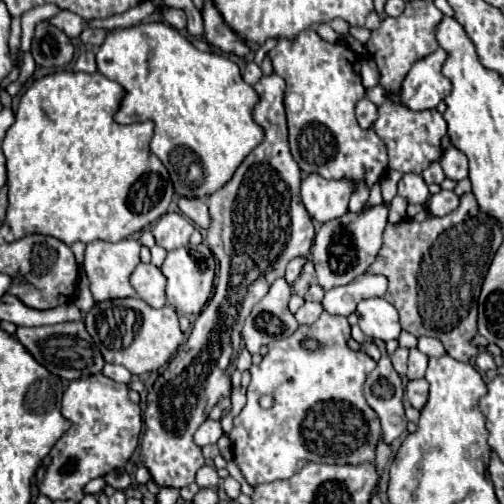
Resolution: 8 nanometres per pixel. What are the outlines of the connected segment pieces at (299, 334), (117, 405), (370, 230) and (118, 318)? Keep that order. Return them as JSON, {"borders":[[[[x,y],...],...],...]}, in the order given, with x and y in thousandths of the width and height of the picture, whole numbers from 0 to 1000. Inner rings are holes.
{"borders":[[[[639,621],[623,645],[595,645],[571,673],[544,677],[532,685],[532,704],[516,724],[496,732],[500,756],[492,764],[492,796],[484,812],[464,827],[464,847],[456,855],[456,875],[464,887],[464,919],[480,935],[484,950],[508,966],[516,958],[536,958],[548,950],[575,950],[591,938],[611,915],[623,919],[722,919],[742,915],[746,879],[754,875],[754,835],[750,823],[730,808],[718,760],[726,744],[742,732],[742,716],[718,700],[690,688],[694,645],[687,629]],[[603,673],[623,673],[631,681],[627,696],[599,688]],[[516,788],[544,788],[544,804],[536,812],[516,808]]],[[[190,740],[135,764],[123,792],[123,823],[139,831],[143,843],[83,911],[67,958],[79,978],[103,994],[159,994],[175,954],[246,927],[262,907],[282,851],[282,815],[254,792],[250,760],[230,760],[218,748]]],[[[746,407],[730,419],[690,423],[675,435],[651,438],[635,450],[619,490],[619,514],[627,526],[631,565],[639,573],[659,573],[694,562],[702,550],[718,546],[746,514],[758,490],[758,462],[770,438],[770,407]]],[[[274,589],[187,601],[187,609],[167,629],[167,645],[202,696],[210,720],[238,720],[262,744],[317,732],[365,677],[365,661],[353,645],[353,625],[337,605],[306,613]]]]}

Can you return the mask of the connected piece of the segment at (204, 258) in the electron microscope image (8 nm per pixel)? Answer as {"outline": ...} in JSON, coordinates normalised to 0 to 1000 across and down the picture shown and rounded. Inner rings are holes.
{"outline":[[[373,482],[357,494],[337,498],[329,518],[321,522],[321,542],[333,554],[333,569],[329,569],[333,601],[361,625],[393,625],[417,593],[425,550],[429,550],[429,518],[425,518],[425,506],[413,494],[413,486],[409,482],[397,482],[397,486]]]}

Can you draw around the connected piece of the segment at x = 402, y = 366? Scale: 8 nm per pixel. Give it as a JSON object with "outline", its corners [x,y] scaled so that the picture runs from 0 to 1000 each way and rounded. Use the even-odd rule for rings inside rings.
{"outline":[[[790,688],[778,704],[774,704],[774,712],[778,712],[778,724],[782,724],[782,732],[790,736],[790,744],[806,744],[806,716],[810,716],[810,692],[798,692],[798,688]]]}

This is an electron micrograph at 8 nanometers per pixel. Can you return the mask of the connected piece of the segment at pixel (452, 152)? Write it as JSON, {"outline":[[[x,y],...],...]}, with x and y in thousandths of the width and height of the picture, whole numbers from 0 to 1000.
{"outline":[[[893,292],[893,296],[885,296],[877,304],[873,327],[877,327],[885,351],[897,355],[897,359],[913,359],[913,355],[925,355],[929,351],[929,315],[905,292]]]}

